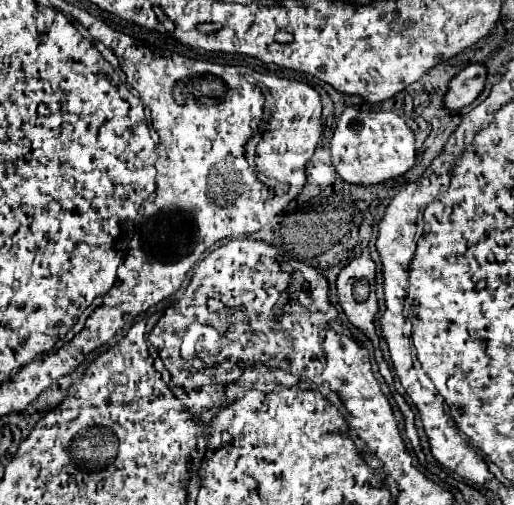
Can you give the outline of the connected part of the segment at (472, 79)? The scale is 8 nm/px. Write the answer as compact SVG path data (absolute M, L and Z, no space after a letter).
M468 64L458 76L452 78L448 94L444 98L446 108L460 110L474 102L474 98L484 90L486 82L486 66L484 64Z

